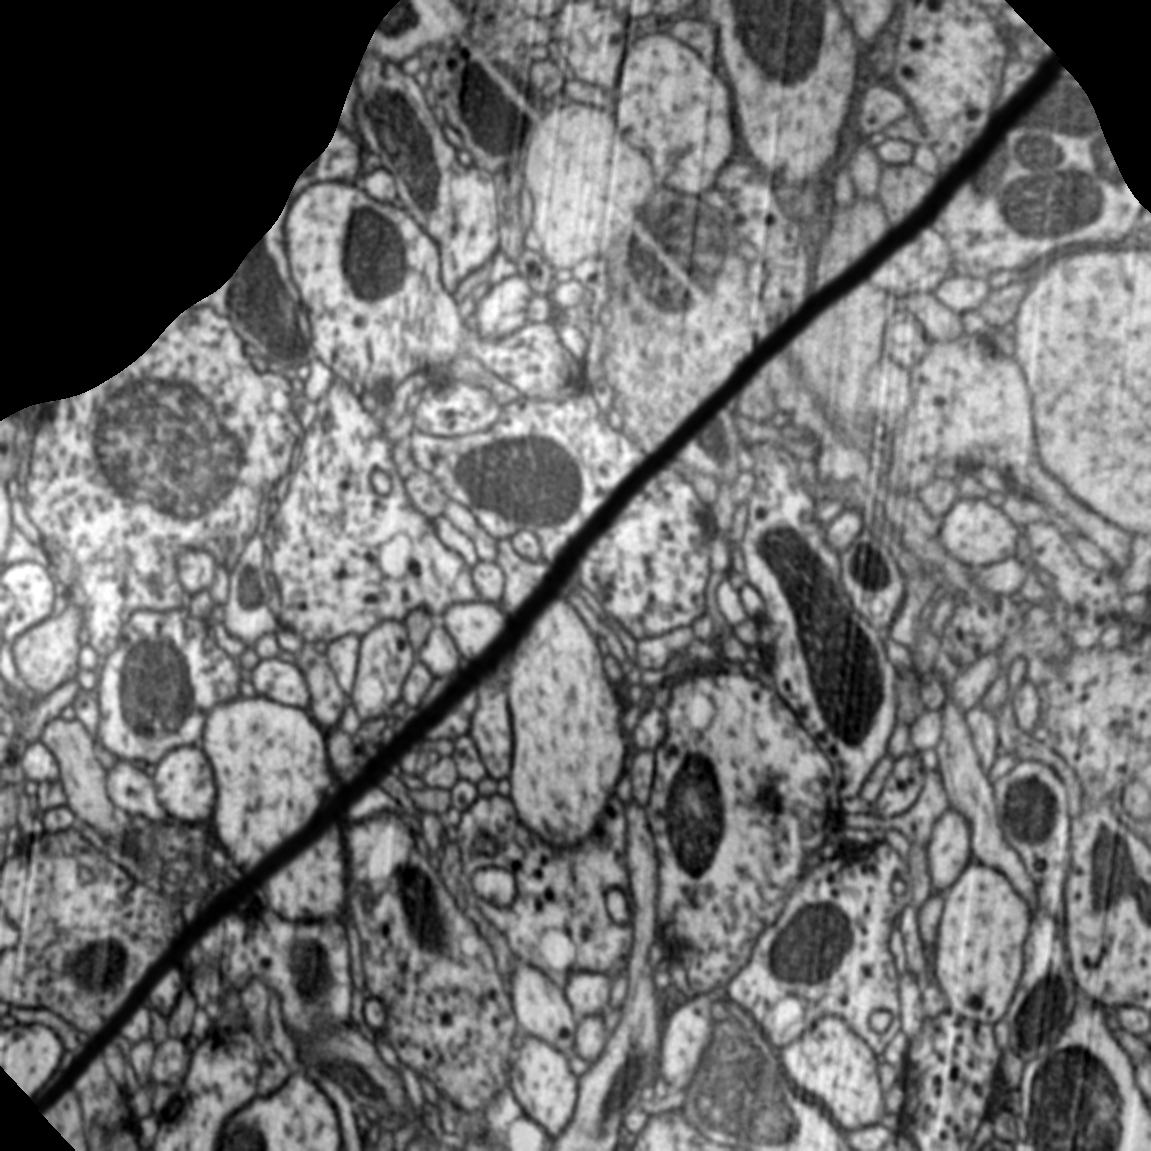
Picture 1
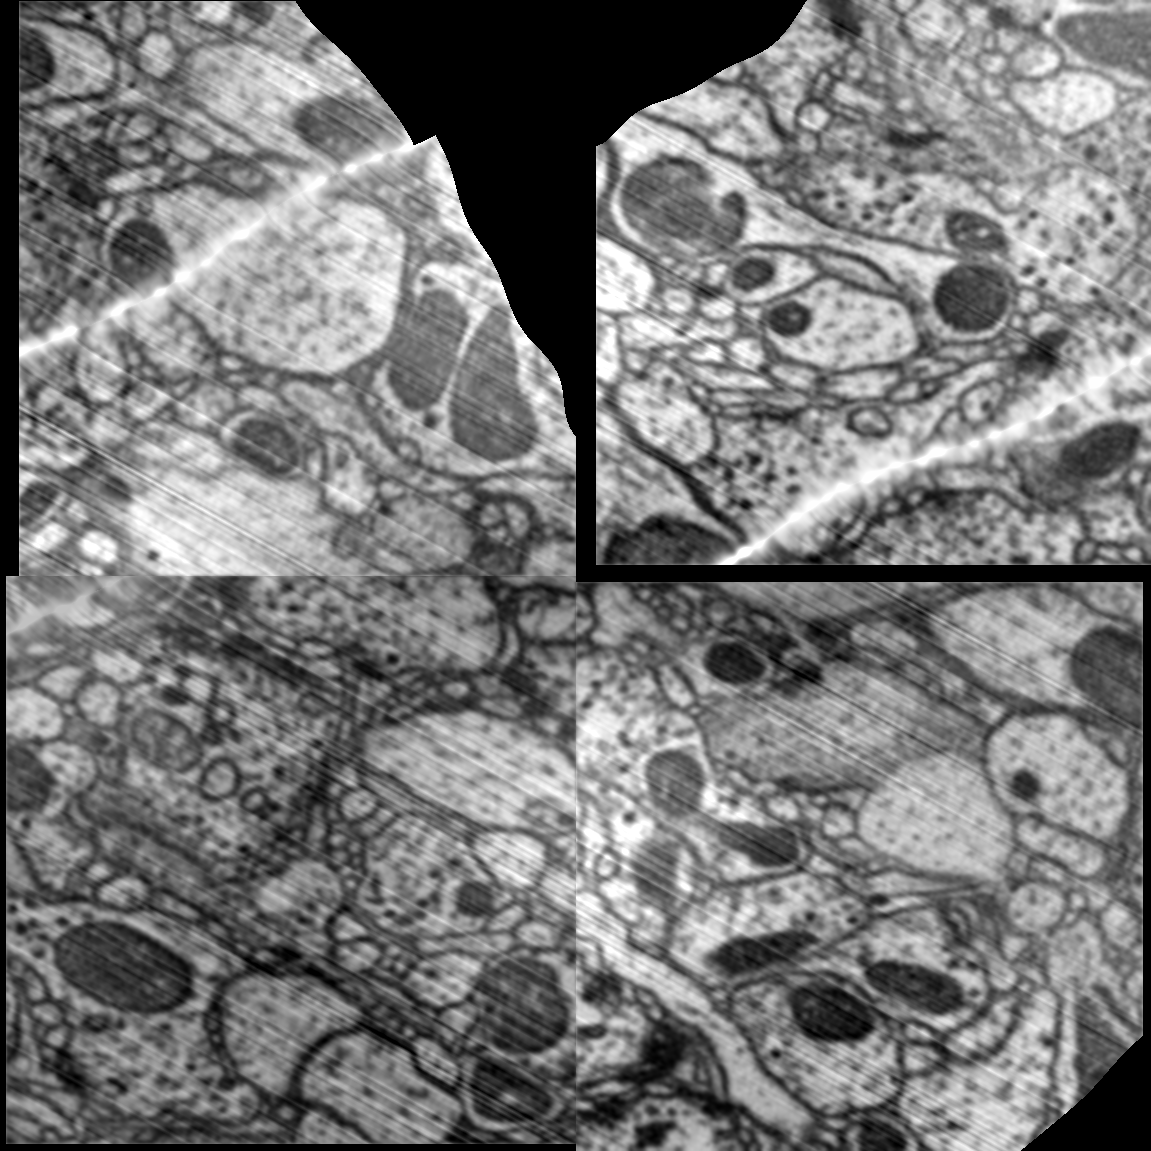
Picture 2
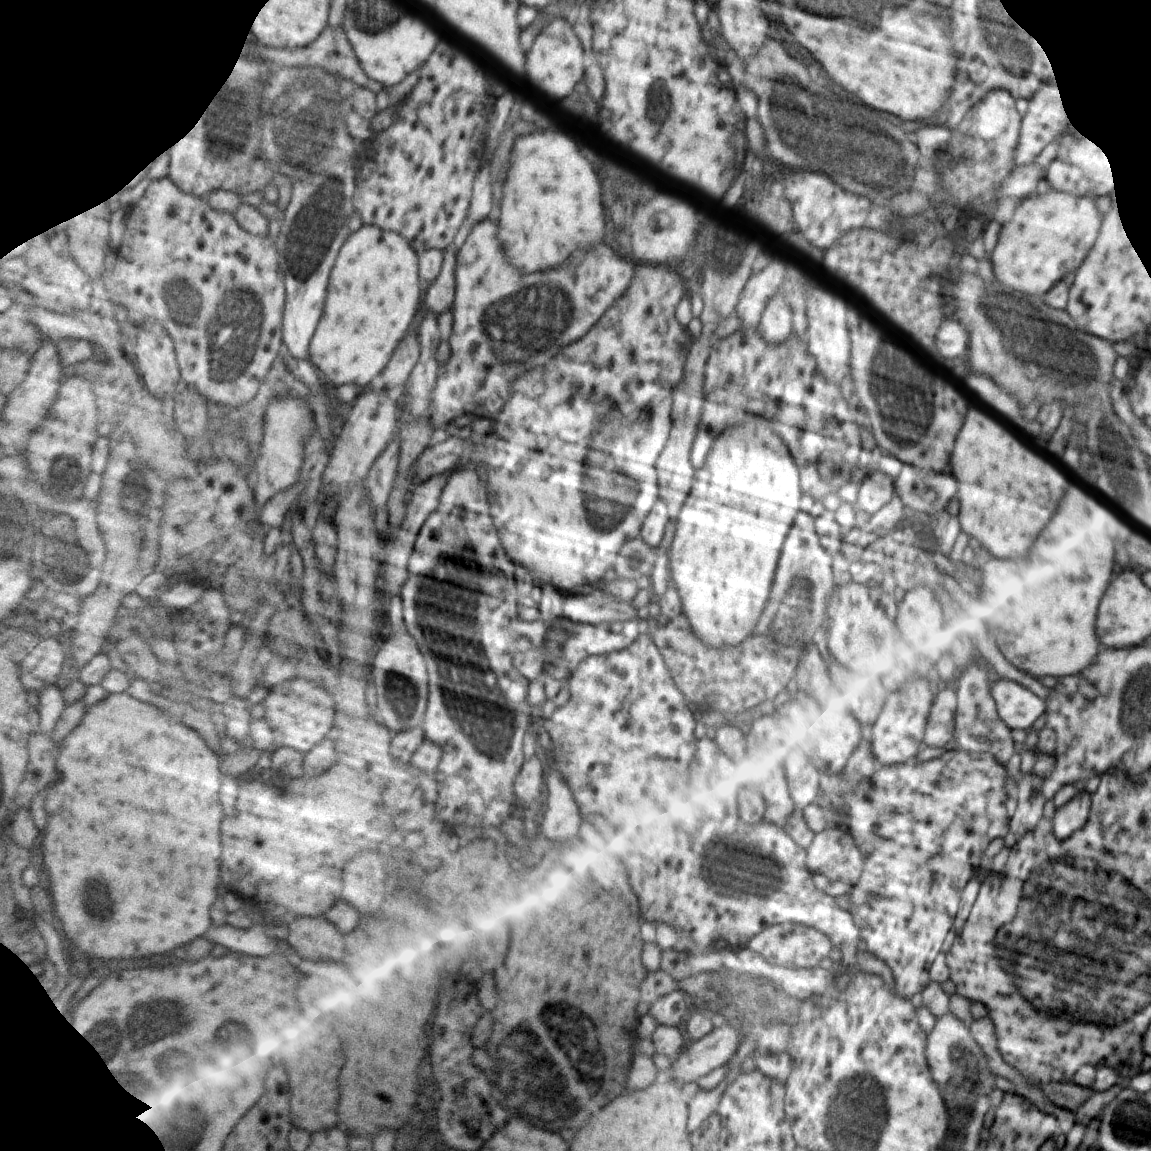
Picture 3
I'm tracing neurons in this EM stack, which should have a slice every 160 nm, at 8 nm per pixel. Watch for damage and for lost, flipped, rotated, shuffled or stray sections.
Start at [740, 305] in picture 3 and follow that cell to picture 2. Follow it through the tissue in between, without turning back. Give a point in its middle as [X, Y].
[62, 682]

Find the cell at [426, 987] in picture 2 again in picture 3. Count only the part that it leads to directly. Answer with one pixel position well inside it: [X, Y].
[895, 739]

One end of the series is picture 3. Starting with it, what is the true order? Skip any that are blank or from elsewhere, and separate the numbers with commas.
3, 1, 2

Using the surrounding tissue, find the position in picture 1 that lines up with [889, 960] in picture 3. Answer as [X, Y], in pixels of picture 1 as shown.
[357, 405]

